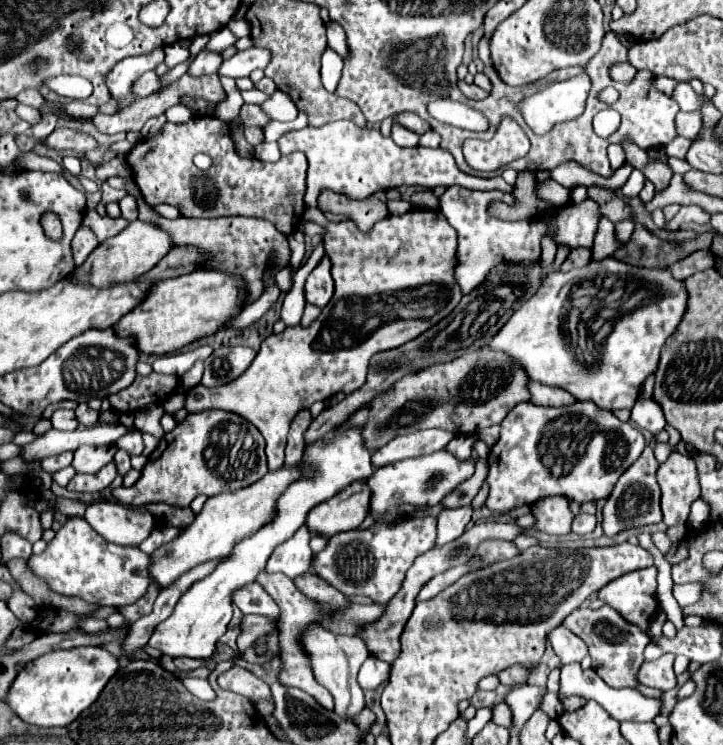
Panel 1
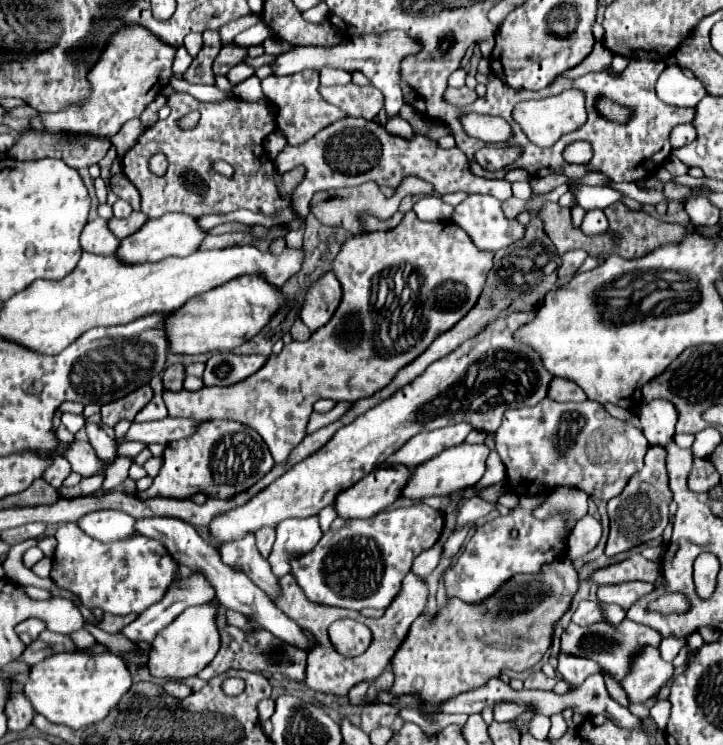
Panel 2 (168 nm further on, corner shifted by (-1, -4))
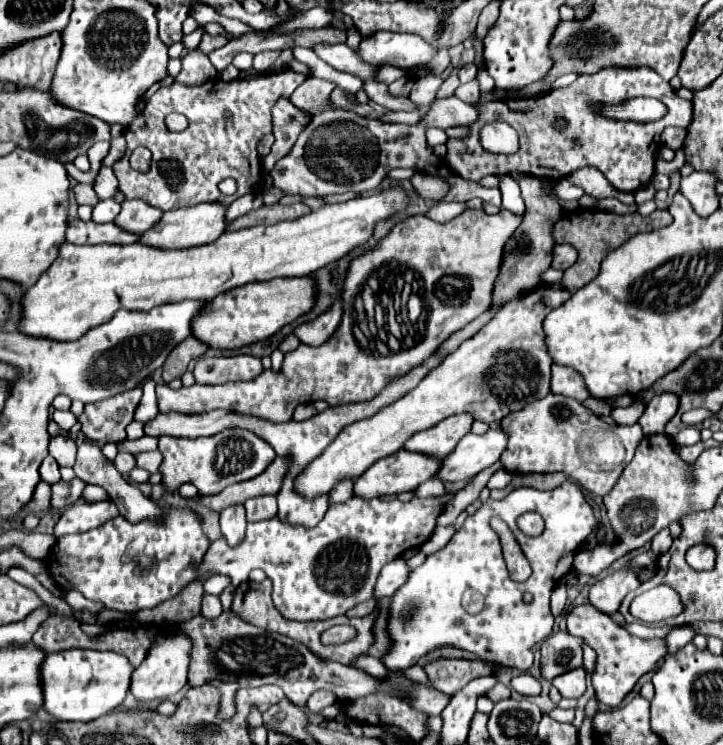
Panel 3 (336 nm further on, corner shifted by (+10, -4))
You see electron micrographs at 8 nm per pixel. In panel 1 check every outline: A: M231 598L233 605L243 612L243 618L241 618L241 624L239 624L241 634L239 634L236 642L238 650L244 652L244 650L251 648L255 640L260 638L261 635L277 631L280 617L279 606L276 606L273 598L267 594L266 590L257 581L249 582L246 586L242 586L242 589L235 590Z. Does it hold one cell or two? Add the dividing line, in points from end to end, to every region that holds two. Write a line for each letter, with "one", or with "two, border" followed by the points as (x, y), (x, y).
A: two, border (243, 615), (262, 615), (276, 626)

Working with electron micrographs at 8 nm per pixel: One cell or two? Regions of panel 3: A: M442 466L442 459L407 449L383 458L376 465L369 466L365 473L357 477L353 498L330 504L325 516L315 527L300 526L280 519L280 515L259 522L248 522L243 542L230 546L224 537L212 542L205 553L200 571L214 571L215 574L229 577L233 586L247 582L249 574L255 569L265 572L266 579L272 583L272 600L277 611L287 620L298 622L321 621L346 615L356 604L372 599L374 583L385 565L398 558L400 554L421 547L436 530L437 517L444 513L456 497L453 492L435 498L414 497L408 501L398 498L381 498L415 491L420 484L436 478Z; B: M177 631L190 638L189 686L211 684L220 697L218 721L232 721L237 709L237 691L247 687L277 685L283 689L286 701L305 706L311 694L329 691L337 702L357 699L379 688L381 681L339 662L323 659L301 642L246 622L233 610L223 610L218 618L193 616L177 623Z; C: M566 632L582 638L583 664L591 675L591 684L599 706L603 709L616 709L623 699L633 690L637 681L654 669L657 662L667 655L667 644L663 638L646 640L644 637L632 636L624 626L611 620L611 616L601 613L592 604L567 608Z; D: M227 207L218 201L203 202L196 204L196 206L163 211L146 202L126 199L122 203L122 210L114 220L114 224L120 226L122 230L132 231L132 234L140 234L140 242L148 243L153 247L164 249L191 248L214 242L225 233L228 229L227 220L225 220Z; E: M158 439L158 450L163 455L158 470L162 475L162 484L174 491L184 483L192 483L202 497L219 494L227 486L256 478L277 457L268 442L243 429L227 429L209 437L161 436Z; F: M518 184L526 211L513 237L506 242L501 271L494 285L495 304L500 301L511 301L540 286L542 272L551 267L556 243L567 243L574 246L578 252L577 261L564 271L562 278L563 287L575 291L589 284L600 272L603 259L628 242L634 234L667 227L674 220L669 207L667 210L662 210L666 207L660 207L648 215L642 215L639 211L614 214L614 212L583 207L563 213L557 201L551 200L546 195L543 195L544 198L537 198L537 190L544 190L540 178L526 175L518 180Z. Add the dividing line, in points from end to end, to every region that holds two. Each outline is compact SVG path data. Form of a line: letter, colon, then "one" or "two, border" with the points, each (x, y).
A: two, border (353, 495), (360, 495), (366, 498), (380, 497)
B: one
C: two, border (584, 644), (586, 643), (596, 655), (592, 673)
D: two, border (164, 211), (152, 228), (140, 234)
E: one
F: two, border (564, 213), (553, 226), (552, 233), (556, 242)

